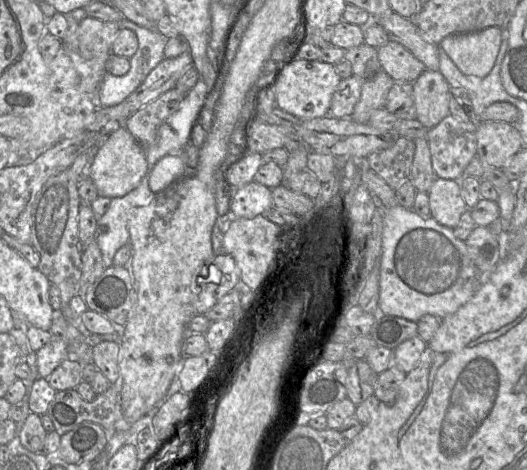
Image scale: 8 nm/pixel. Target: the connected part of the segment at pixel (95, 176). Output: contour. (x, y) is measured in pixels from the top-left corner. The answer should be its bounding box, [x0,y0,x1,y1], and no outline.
[89,128,147,198]

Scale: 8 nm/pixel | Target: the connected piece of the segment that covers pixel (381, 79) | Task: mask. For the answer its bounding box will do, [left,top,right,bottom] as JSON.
[351,70,395,123]

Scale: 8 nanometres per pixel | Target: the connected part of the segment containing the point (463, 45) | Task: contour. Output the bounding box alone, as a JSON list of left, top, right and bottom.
[439,26,503,77]

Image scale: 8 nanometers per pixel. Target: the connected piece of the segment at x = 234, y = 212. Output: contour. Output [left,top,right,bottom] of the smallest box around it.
[230,181,272,219]

